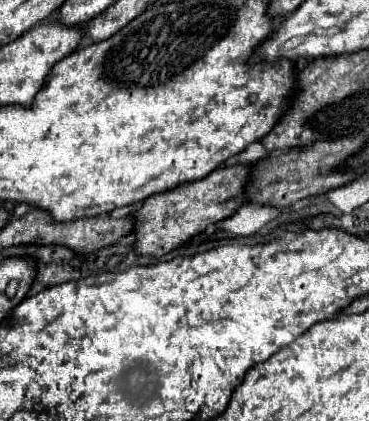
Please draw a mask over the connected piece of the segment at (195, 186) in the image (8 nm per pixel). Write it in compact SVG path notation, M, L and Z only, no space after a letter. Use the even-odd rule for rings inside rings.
M233 165L233 167L219 167L207 177L191 183L183 183L167 193L151 195L143 201L141 209L131 213L133 219L133 233L135 243L133 251L137 255L153 255L161 257L173 249L177 249L181 243L189 241L197 233L201 233L207 225L219 223L221 219L233 215L243 199L243 187L247 181L247 169L249 165Z

